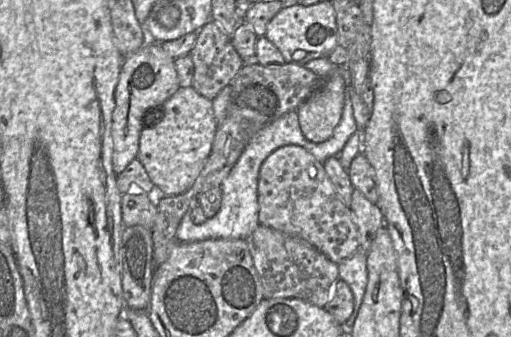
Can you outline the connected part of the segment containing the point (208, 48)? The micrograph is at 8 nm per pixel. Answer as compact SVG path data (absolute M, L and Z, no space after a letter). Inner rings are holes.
M212 20L197 32L197 39L190 56L194 64L191 86L197 93L209 100L213 100L224 87L229 85L230 81L245 64L233 48L231 38Z

